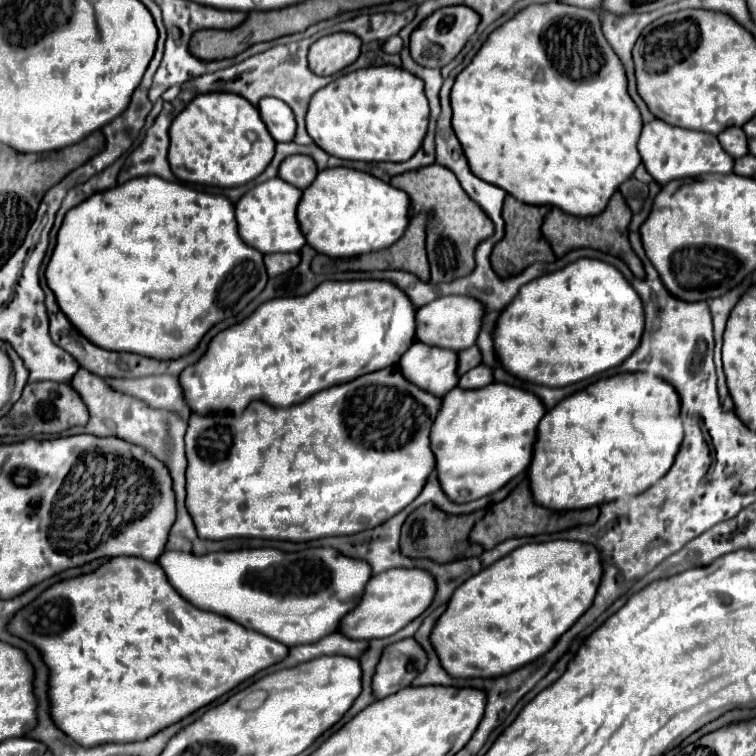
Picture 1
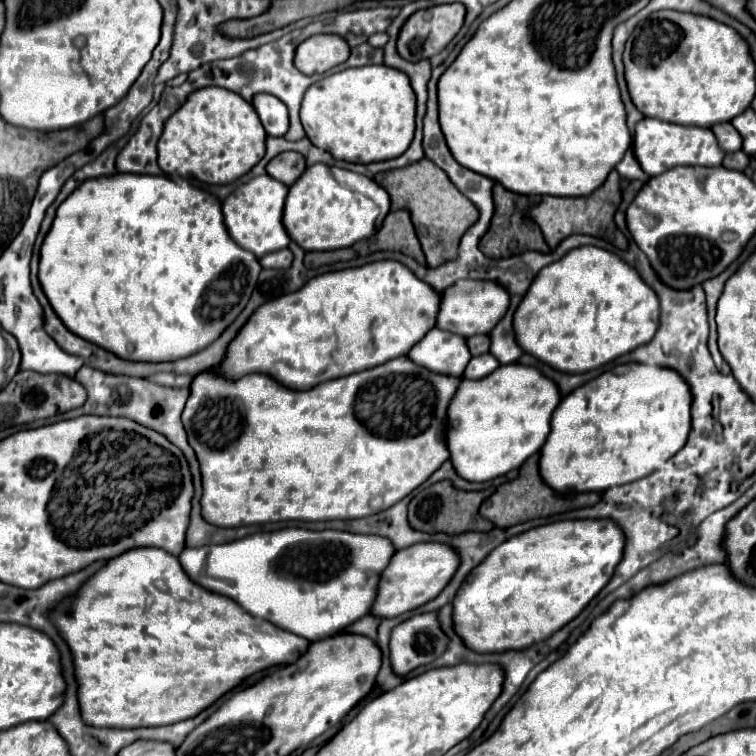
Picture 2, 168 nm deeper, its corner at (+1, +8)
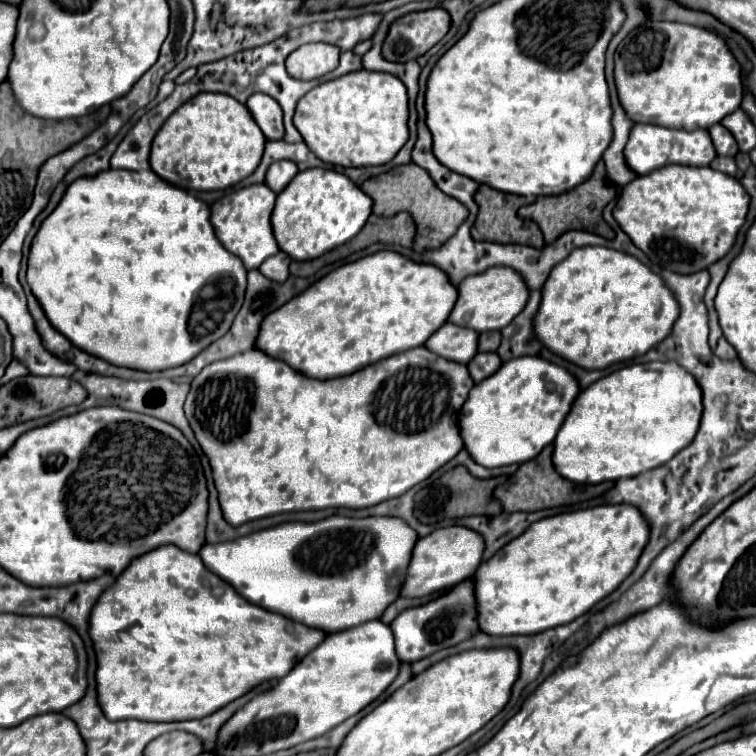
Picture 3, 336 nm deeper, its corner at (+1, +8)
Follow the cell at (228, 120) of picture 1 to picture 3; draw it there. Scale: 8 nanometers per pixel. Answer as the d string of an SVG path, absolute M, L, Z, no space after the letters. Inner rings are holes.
M201 92L167 118L151 148L153 172L183 190L225 190L247 178L263 156L267 138L245 104L219 92Z

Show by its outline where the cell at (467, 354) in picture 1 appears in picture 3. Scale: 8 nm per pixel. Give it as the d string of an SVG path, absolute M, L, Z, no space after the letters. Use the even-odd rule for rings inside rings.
M483 332L483 336L479 336L479 352L495 352L499 348L499 342L499 332Z

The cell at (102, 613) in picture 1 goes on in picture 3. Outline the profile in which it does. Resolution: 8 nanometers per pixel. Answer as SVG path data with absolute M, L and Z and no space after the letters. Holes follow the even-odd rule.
M159 546L137 556L137 560L117 576L91 610L89 636L97 656L97 696L103 714L109 720L137 718L147 722L205 718L253 686L287 676L287 672L325 638L321 630L295 624L281 614L249 604L227 582L201 566L197 554L183 552L175 546Z

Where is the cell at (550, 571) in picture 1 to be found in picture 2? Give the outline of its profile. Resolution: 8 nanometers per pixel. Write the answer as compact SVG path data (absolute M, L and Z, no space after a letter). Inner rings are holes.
M611 518L603 520L559 520L531 528L497 546L459 588L453 608L455 632L467 648L475 652L523 650L535 642L547 640L553 632L571 622L611 580L617 564L623 558L625 534Z

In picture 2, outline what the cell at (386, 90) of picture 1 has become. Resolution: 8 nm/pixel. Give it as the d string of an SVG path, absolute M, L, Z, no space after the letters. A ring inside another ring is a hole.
M363 66L363 68L347 68L343 72L331 74L319 82L315 82L301 102L301 122L307 138L317 148L335 156L335 160L371 164L383 162L401 156L411 140L415 130L415 92L411 84L407 84L407 76L395 68L387 66Z

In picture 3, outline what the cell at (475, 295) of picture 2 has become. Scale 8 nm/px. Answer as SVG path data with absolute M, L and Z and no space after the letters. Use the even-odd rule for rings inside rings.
M489 268L479 276L467 276L467 280L457 286L457 292L459 298L455 302L455 310L451 310L447 320L451 324L467 326L475 332L505 328L523 310L529 294L521 276L511 268Z

